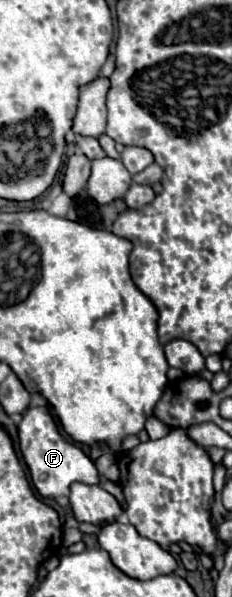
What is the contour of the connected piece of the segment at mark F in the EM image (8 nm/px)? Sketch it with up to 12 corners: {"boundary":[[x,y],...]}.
{"boundary":[[52,406],[28,408],[20,452],[44,498],[98,484],[90,456],[68,442]]}

